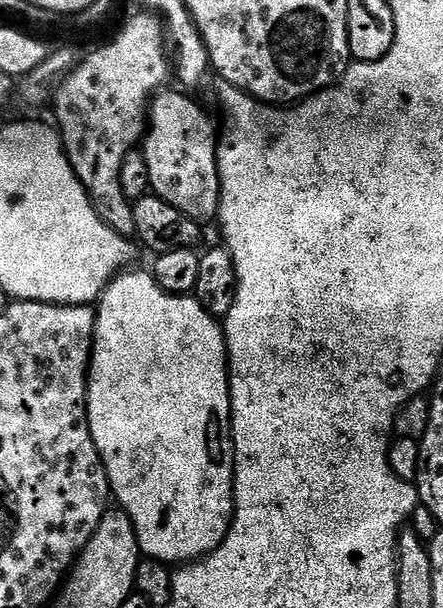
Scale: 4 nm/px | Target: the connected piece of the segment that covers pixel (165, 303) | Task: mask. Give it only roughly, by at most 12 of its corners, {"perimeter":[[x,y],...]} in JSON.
{"perimeter":[[128,269],[97,303],[87,419],[140,551],[235,512],[223,327]]}

